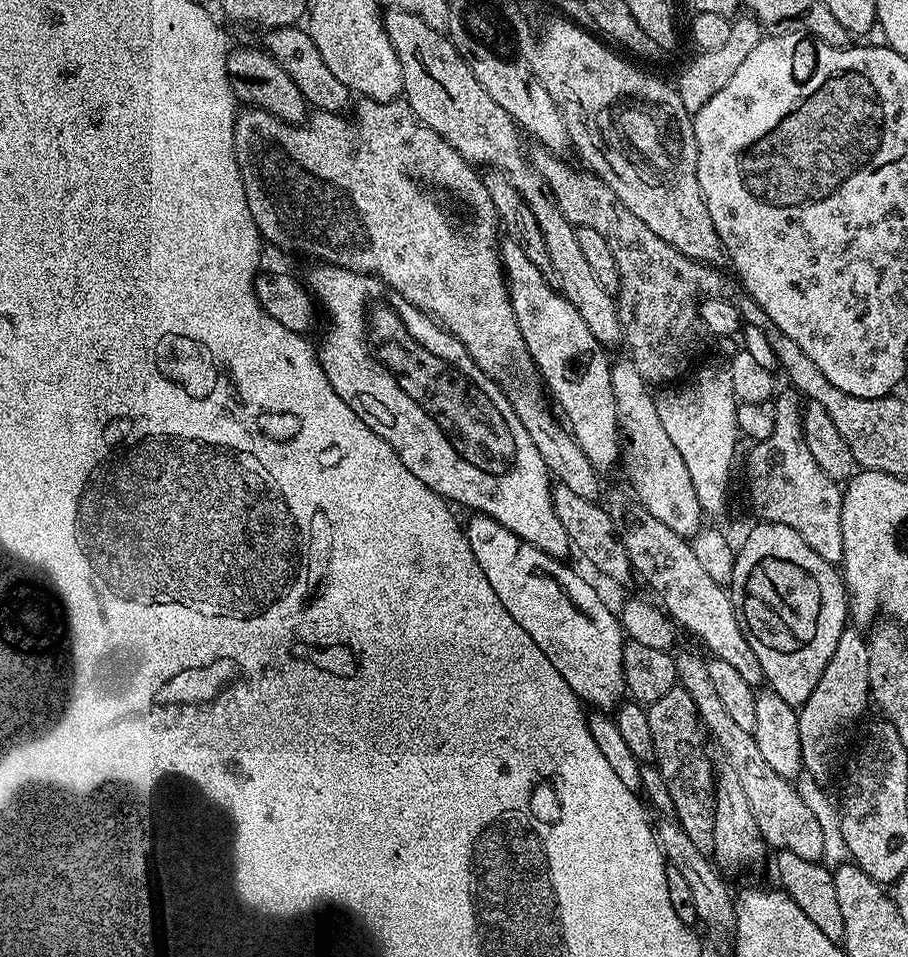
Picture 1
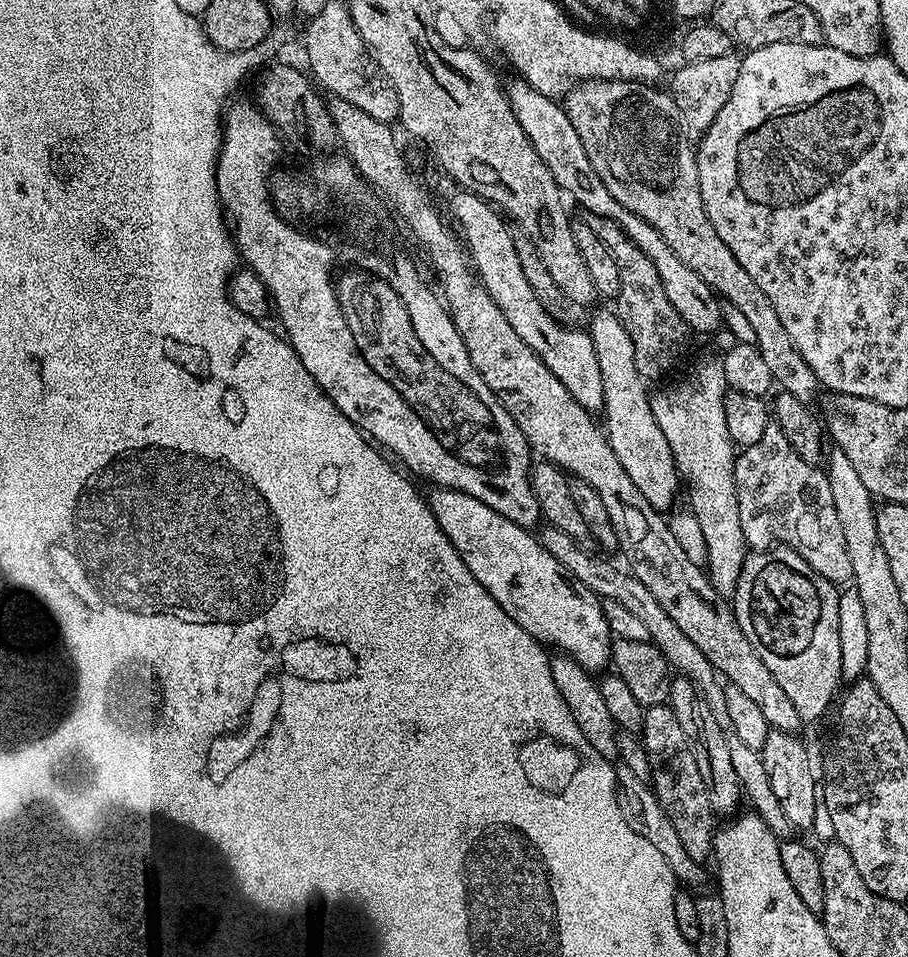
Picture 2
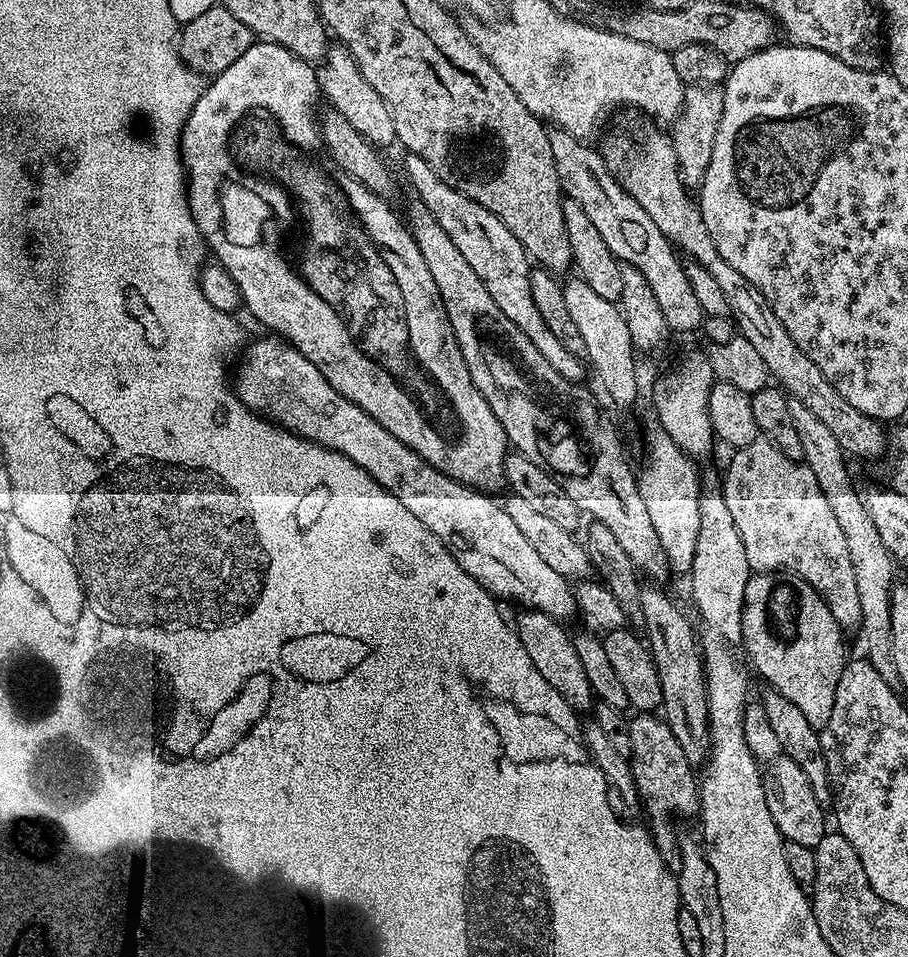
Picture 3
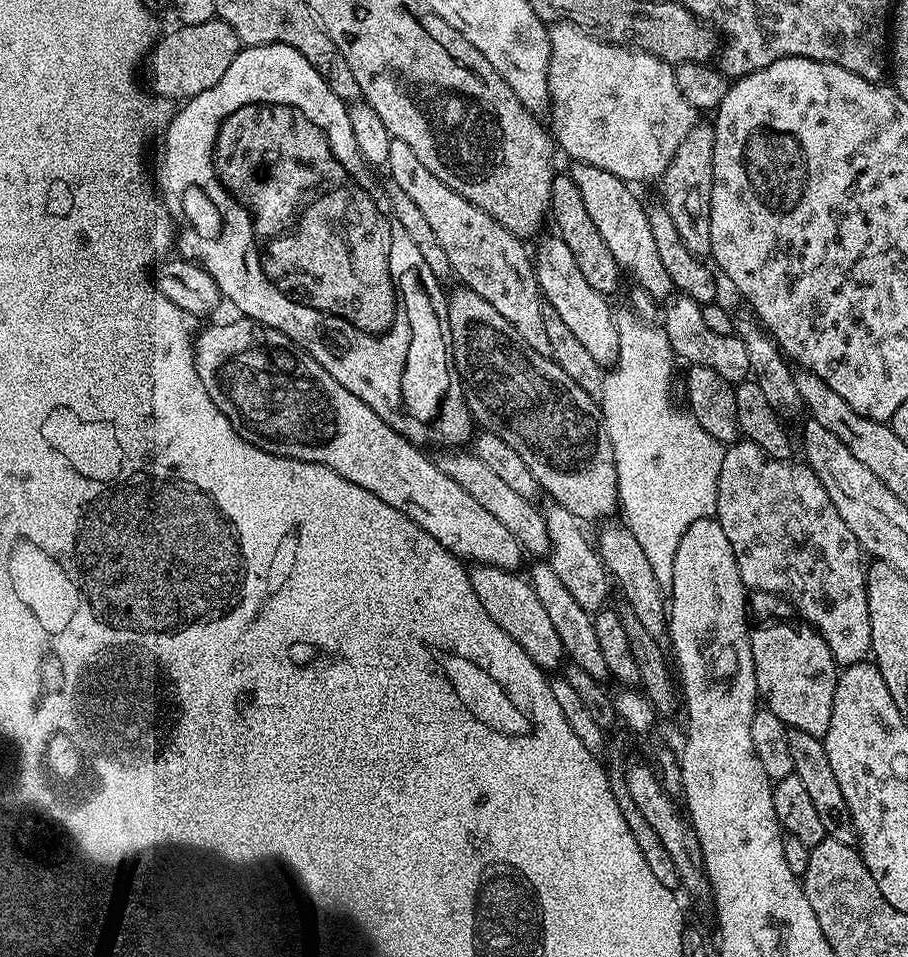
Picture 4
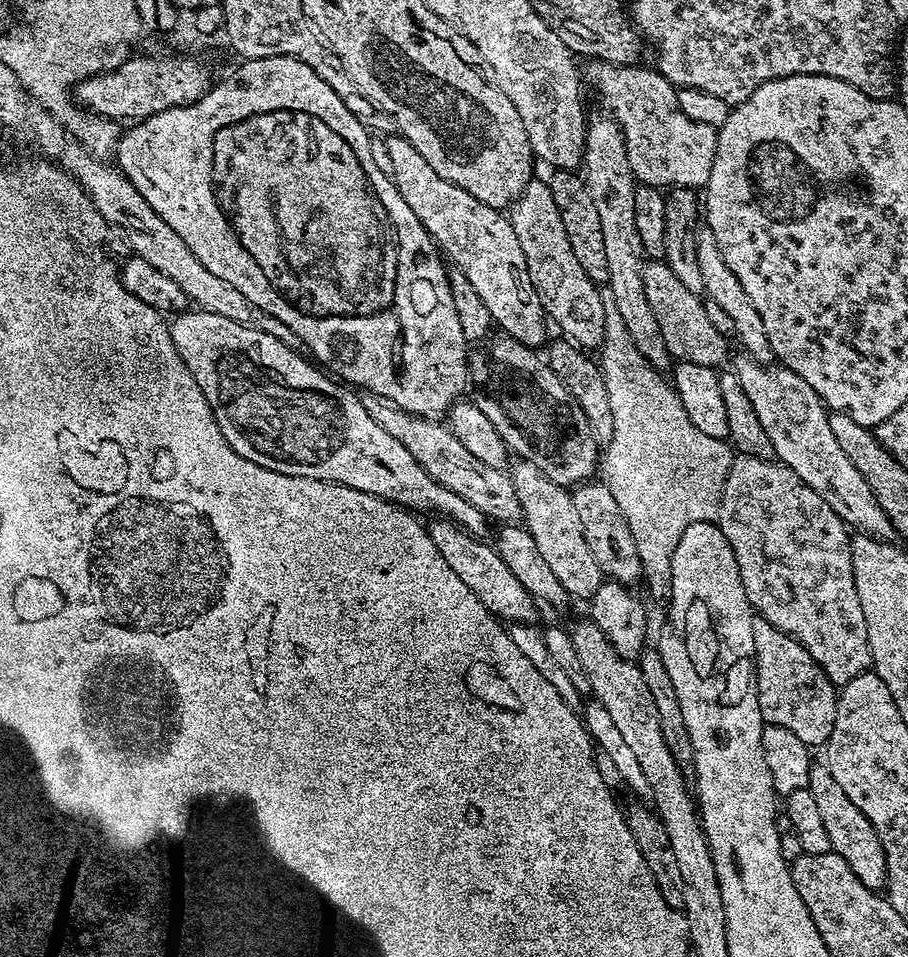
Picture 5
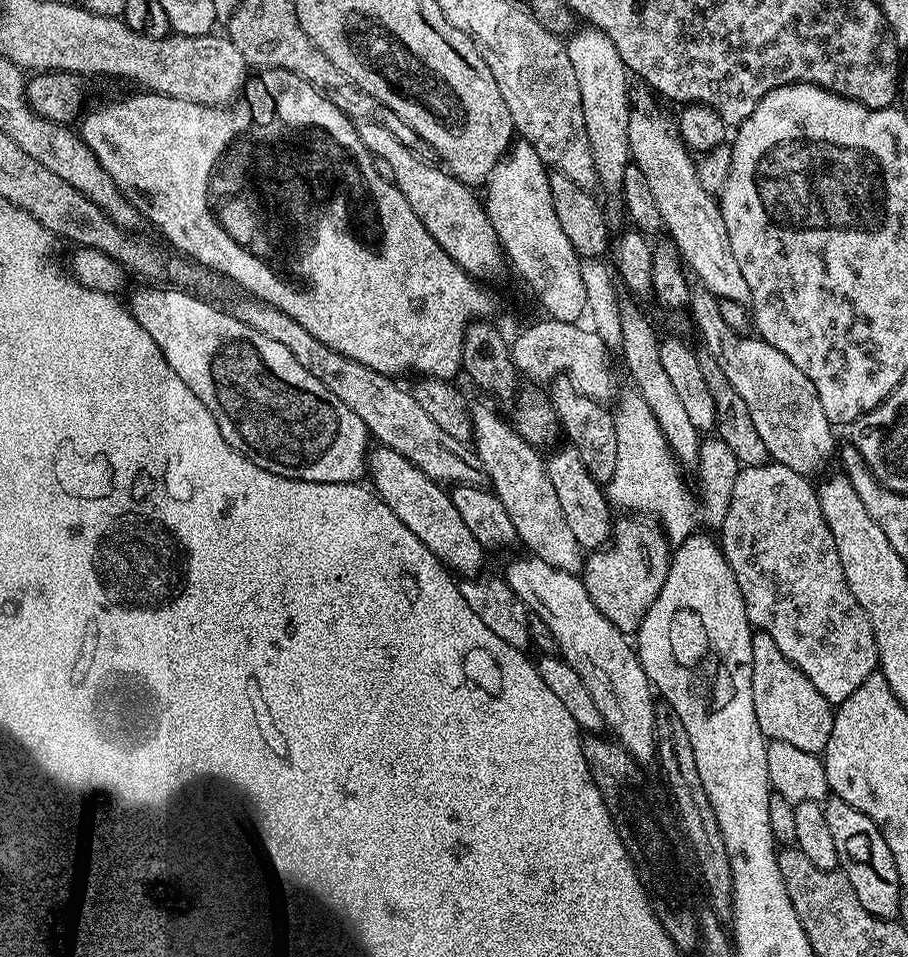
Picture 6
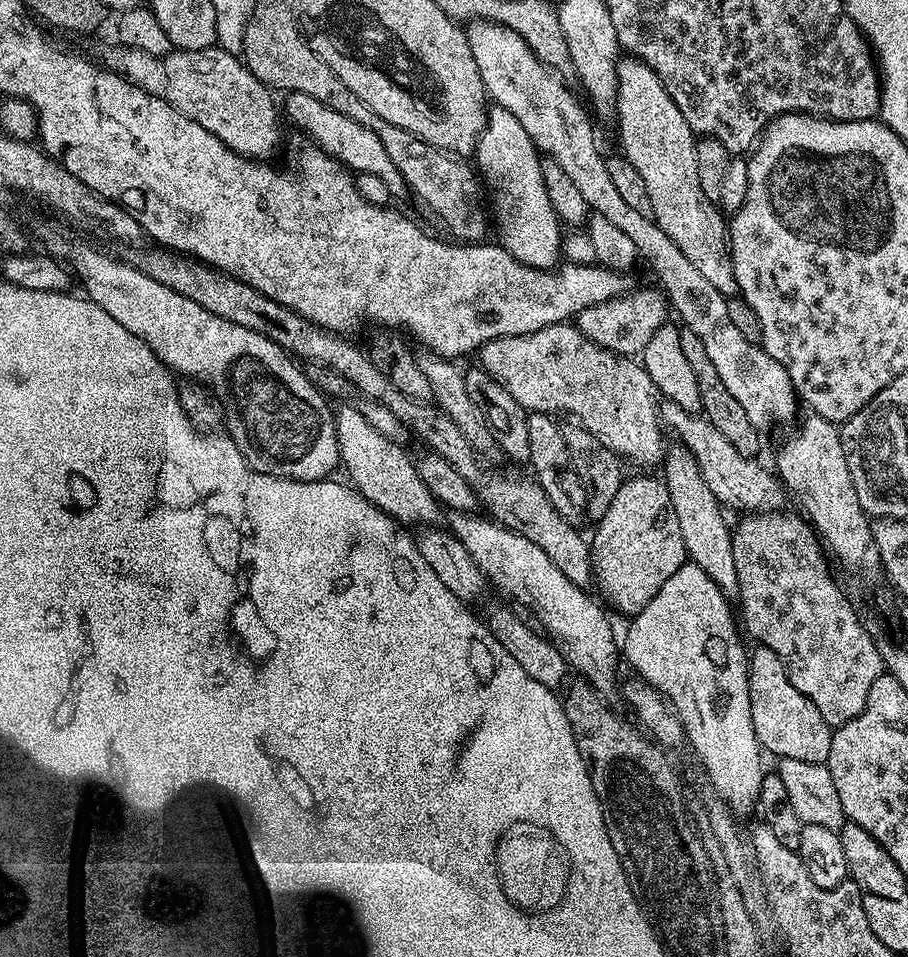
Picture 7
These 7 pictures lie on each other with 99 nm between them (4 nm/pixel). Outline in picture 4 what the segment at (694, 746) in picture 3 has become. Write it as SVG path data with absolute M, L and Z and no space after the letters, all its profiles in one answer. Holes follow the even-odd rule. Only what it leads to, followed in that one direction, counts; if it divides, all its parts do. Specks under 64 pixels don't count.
M627 523L607 524L603 525L605 528L601 530L600 542L598 541L601 562L604 563L609 577L617 585L620 583L620 590L624 594L623 601L634 610L634 614L638 614L638 622L642 622L642 626L646 626L652 636L663 637L663 632L665 635L670 624L666 590L658 582L658 578L654 578L654 569L650 566L642 546L638 546L638 538L634 538L634 534L628 529Z

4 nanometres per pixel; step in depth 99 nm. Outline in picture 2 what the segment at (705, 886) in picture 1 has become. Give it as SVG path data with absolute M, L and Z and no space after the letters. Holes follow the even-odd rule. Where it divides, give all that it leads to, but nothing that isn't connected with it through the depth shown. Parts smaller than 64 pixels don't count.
M620 763L615 765L616 769L616 801L618 802L618 810L622 810L622 818L626 822L626 826L630 826L630 830L634 830L634 834L642 834L642 838L646 838L646 842L651 842L661 853L662 858L666 858L666 862L670 866L670 870L676 875L677 881L684 886L692 886L688 884L700 884L704 880L705 865L699 860L690 858L690 854L686 854L686 846L682 846L682 842L678 839L678 834L674 831L674 826L670 823L670 818L666 818L666 810L662 810L662 806L658 802L656 793L652 791L649 782L641 780L637 775L629 769L628 766Z

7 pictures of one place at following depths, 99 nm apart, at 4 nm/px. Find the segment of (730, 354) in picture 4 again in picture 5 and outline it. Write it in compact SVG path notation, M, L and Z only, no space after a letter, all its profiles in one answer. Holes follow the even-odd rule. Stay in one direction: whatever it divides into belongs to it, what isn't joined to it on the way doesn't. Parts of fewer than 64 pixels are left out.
M649 259L644 266L643 282L646 286L646 300L650 302L650 310L654 310L654 318L662 329L662 342L666 342L666 350L673 361L698 362L698 366L715 369L729 363L729 337L718 334L717 328L706 314L702 297L686 290L686 286L683 282L678 282L674 270L670 270L667 262Z

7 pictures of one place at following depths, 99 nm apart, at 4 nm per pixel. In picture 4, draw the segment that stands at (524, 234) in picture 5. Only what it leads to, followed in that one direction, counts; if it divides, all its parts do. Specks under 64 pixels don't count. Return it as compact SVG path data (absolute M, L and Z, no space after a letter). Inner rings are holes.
M546 236L539 241L541 244L537 246L536 252L534 248L536 281L543 299L554 306L558 314L562 314L562 322L566 322L566 326L570 326L570 331L578 337L578 342L590 350L594 362L602 366L615 365L618 358L618 326L613 305L608 305L611 304L609 297L598 294L598 290L588 285L586 277L578 271L574 254L570 254L566 242L562 242L560 236Z

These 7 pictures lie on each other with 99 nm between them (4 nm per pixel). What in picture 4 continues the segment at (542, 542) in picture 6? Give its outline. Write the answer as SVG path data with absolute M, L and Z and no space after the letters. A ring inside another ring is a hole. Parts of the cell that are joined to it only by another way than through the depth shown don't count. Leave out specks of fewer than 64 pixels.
M560 505L550 506L544 512L552 544L548 562L558 578L565 583L566 590L577 600L578 606L595 614L607 605L605 602L610 586L612 587L611 579L605 570L604 563L601 562L599 551L584 536L581 530L583 527L577 517Z

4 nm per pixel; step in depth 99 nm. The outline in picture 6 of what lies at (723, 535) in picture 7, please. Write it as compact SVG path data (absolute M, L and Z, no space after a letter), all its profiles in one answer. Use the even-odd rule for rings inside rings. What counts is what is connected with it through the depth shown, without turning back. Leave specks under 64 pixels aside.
M625 311L623 315L621 315L620 321L622 322L622 342L620 343L620 347L618 350L620 354L624 354L624 364L626 367L628 367L629 374L632 375L633 380L636 382L636 384L634 384L635 391L640 393L640 397L646 402L646 406L650 406L650 410L654 414L654 418L658 422L658 426L660 427L660 429L662 430L662 434L666 438L668 448L672 452L673 456L676 457L677 461L679 461L679 463L684 466L687 466L687 464L695 465L700 459L700 445L702 443L702 436L701 433L696 431L693 423L689 421L689 417L686 414L684 407L682 406L682 402L678 399L678 394L677 392L675 392L674 386L670 383L670 378L666 378L666 370L664 369L664 367L662 367L662 354L660 353L661 337L659 335L656 336L656 332L654 329L652 329L652 324L650 321L643 320L642 317L635 316L635 314L632 312Z

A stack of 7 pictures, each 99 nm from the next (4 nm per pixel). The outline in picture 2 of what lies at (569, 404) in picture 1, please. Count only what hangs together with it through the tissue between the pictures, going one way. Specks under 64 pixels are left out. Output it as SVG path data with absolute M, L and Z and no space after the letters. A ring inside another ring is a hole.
M444 182L440 196L448 200L453 218L460 223L459 235L475 275L479 277L490 298L494 298L498 310L506 314L506 322L510 322L518 338L522 338L522 342L526 342L526 346L530 346L530 350L534 350L534 354L546 362L550 374L554 374L554 378L558 378L558 382L570 390L578 406L587 408L593 414L599 413L604 407L604 395L602 370L598 370L598 354L594 354L594 342L587 331L554 322L554 318L542 310L542 302L534 298L534 290L530 290L530 282L526 282L526 274L522 274L518 254L514 254L513 229L504 225L505 217L481 196L467 190L458 190L457 185L451 182Z

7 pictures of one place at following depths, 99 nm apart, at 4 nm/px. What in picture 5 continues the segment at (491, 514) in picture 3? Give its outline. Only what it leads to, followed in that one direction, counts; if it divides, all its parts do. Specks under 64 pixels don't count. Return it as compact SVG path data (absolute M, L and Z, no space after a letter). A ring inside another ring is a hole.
M184 310L177 316L180 317L176 321L173 319L170 324L174 346L186 366L186 370L190 370L194 382L198 382L198 386L202 390L202 394L206 398L206 402L210 406L210 410L226 438L226 442L234 451L242 454L242 458L246 458L258 466L266 466L266 470L274 470L278 474L290 474L291 476L301 476L302 478L314 478L315 480L329 480L335 484L350 486L354 490L362 490L366 494L374 494L378 498L388 500L392 504L398 504L400 507L407 508L416 514L421 514L420 512L436 512L432 514L440 518L453 520L459 528L466 529L472 536L484 538L489 535L488 527L490 527L490 521L487 516L482 514L482 510L478 510L478 506L470 506L470 502L466 502L466 498L458 498L458 494L454 494L454 490L446 490L446 486L434 482L434 478L430 478L430 474L426 474L426 470L422 470L422 466L418 466L414 454L410 454L410 450L406 450L406 446L402 446L402 442L398 442L398 438L393 438L391 434L386 434L386 430L382 430L382 426L378 426L378 422L374 422L374 418L370 418L370 414L366 414L366 406L363 399L351 387L337 382L327 371L317 367L307 355L304 355L305 357L299 356L301 353L297 349L278 342L278 338L274 338L257 328L251 328L238 322L230 322L230 318L222 318L222 314L210 314L209 312L199 310Z

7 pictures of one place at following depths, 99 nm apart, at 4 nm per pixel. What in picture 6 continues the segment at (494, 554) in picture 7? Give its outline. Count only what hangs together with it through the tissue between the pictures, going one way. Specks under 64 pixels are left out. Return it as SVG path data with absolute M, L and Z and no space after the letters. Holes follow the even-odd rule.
M523 555L509 562L508 569L502 572L503 579L508 581L510 590L514 590L529 613L550 626L559 646L560 658L578 670L578 678L586 682L586 690L590 690L598 710L602 710L607 731L640 765L655 765L658 760L658 700L646 670L642 670L642 662L636 656L633 641L621 628L614 626L614 622L610 622L610 618L606 618L606 614L602 614L594 602L590 602L590 594L579 575L556 569L535 555Z

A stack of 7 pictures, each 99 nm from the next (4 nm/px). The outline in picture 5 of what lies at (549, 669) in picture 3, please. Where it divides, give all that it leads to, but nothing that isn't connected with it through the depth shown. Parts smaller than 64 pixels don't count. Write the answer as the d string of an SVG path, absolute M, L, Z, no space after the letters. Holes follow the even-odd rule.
M436 518L433 521L433 524L427 525L427 530L434 546L438 546L438 554L442 554L442 559L450 565L454 574L458 574L458 578L468 587L470 594L478 598L483 611L504 620L511 620L513 623L537 623L538 605L535 598L529 594L526 586L522 586L522 582L518 582L518 578L514 578L513 572L506 567L506 562L502 562L495 547L487 539L472 536L466 529L459 528L453 520Z

